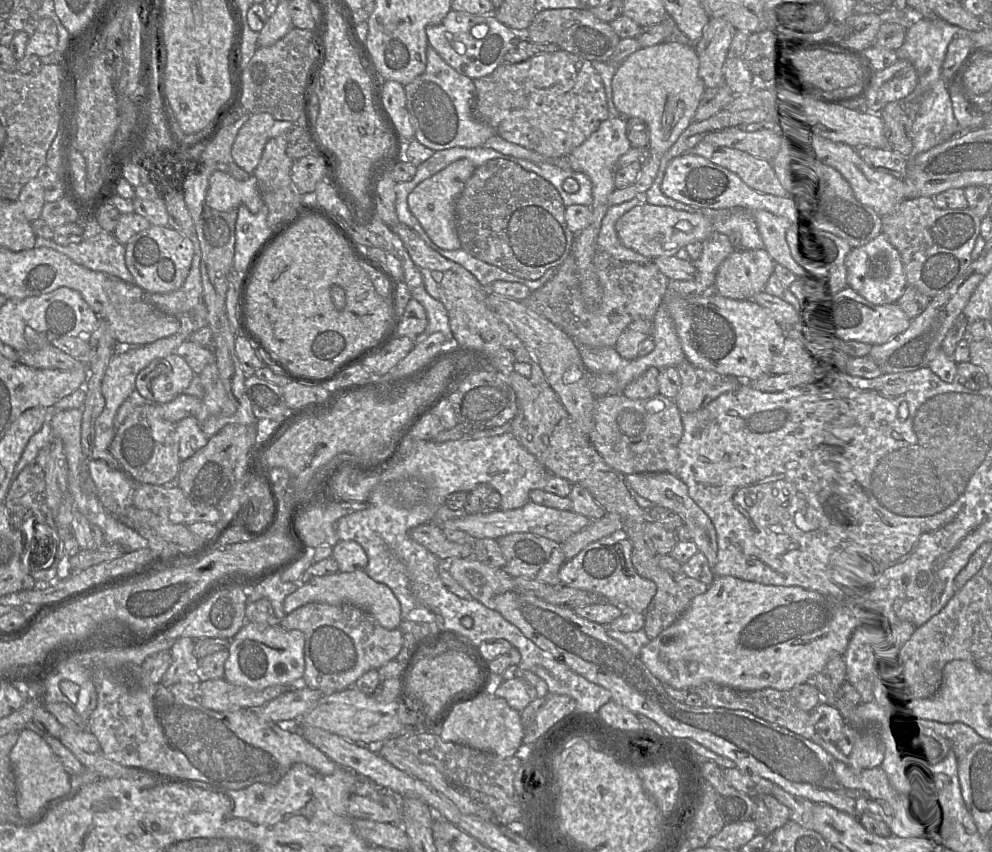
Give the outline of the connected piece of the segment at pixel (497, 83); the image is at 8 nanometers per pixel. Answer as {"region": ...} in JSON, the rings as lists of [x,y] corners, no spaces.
{"region":[[[560,49],[559,51],[553,53],[537,54],[520,63],[501,63],[491,74],[474,79],[473,81],[476,88],[476,98],[473,108],[475,118],[493,127],[496,134],[504,140],[520,145],[529,150],[533,150],[543,155],[546,160],[569,158],[569,155],[575,148],[584,143],[584,141],[586,141],[590,135],[599,128],[602,122],[611,117],[608,110],[604,84],[600,74],[593,67],[591,61],[565,50]]]}

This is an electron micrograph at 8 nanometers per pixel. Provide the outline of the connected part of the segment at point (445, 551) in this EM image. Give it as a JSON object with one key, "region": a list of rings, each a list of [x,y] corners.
{"region":[[[426,523],[410,530],[409,536],[426,547],[442,563],[448,563],[454,558],[472,558],[473,547],[471,543],[458,544],[449,541],[441,526],[437,523]]]}

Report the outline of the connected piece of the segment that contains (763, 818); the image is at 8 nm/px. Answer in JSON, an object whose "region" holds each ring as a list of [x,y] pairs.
{"region":[[[759,795],[752,798],[755,803],[752,820],[756,824],[758,834],[768,836],[790,821],[789,809],[772,795]]]}

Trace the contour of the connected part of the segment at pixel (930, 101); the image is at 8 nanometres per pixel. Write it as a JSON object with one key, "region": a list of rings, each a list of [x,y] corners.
{"region":[[[913,17],[903,45],[896,51],[900,60],[909,61],[917,71],[918,83],[905,98],[904,110],[912,121],[913,150],[908,158],[926,152],[962,132],[953,113],[949,83],[942,78],[942,65],[950,42],[963,33],[957,26],[935,18]]]}

